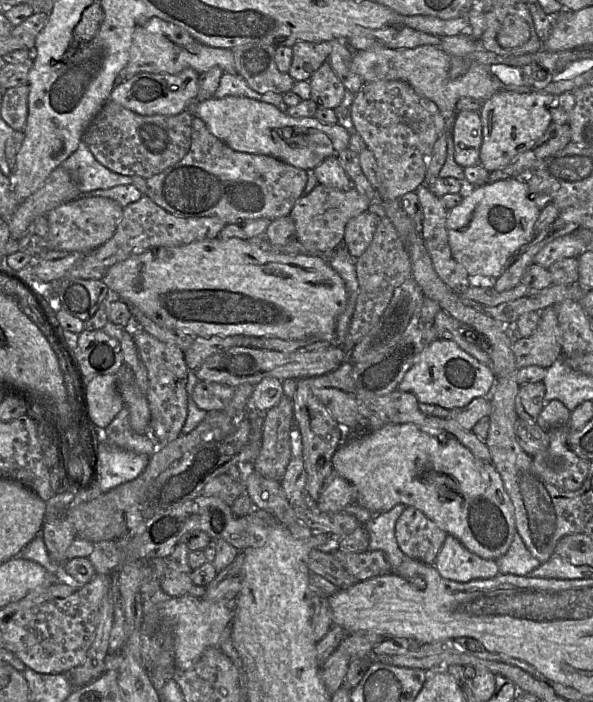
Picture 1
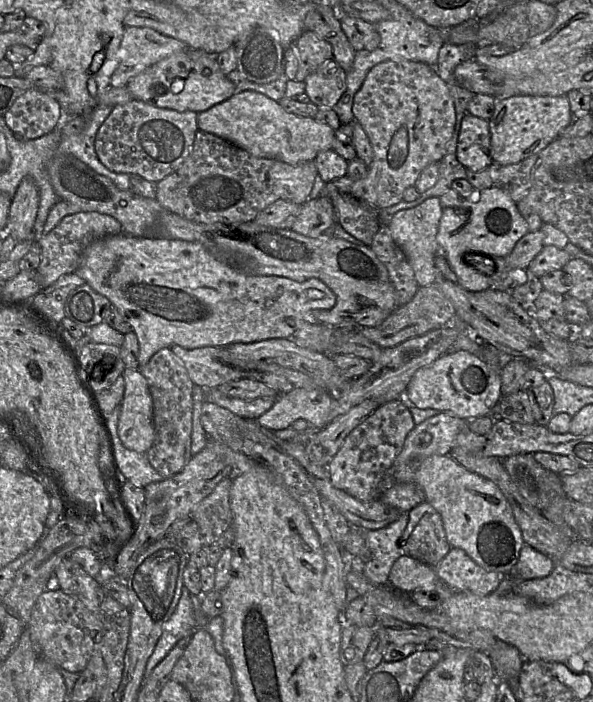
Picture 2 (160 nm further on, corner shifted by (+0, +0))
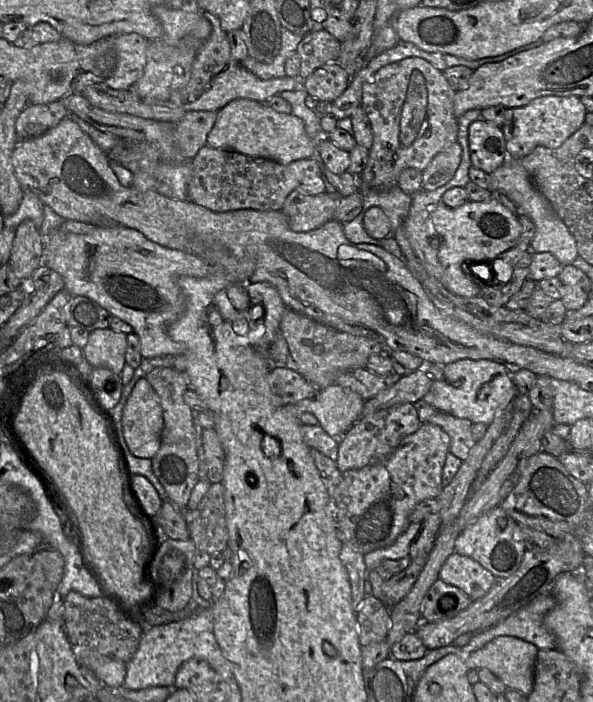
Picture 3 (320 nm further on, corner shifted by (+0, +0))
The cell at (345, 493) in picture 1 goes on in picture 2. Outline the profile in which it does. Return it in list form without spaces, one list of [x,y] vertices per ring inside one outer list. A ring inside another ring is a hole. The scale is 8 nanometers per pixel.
[[[402,399],[379,405],[345,438],[338,452],[327,464],[332,485],[361,501],[376,499],[381,483],[394,460],[402,451],[408,434],[417,426],[409,403]]]

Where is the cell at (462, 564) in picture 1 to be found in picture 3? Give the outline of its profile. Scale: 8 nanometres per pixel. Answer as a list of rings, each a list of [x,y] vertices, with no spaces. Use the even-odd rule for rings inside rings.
[[[453,552],[441,567],[439,579],[463,590],[474,602],[490,590],[497,578],[472,558]]]

